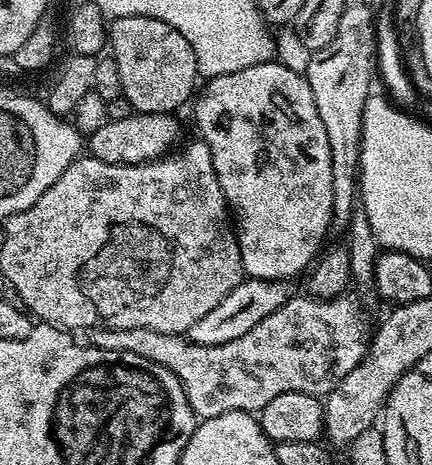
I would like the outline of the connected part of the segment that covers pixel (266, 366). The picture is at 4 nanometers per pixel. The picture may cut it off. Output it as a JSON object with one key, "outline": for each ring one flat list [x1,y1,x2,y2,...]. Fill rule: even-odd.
{"outline":[[293,296,289,302,282,304,278,312,270,312,266,320,258,320,250,332,243,333,236,340,199,346,187,337,179,334,163,334,154,330,130,328,114,330,96,328,91,331,91,345,106,348,114,352,134,352,138,356,146,356,166,368,170,368,180,378,188,397,192,411,197,419,213,418,230,410,247,410,259,412,263,410,274,396,282,396,282,392,306,392,317,396,327,396,336,383,345,381,355,371,356,366,364,359,370,345,370,326,364,323,360,315,360,306,355,297,337,296,335,298,316,298,313,296]]}

